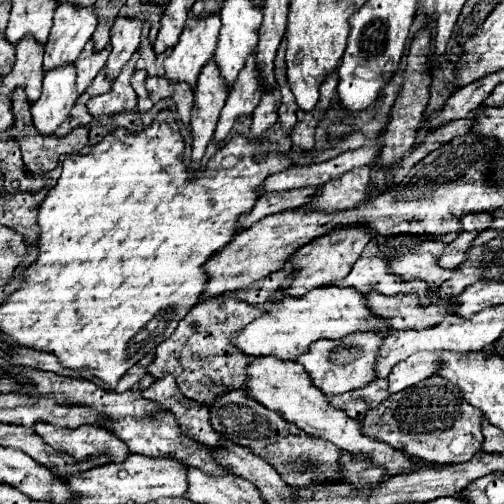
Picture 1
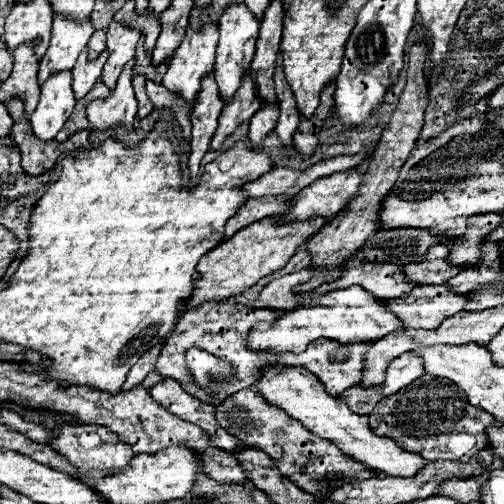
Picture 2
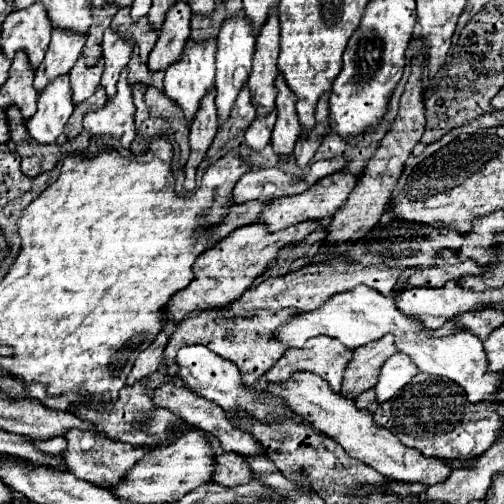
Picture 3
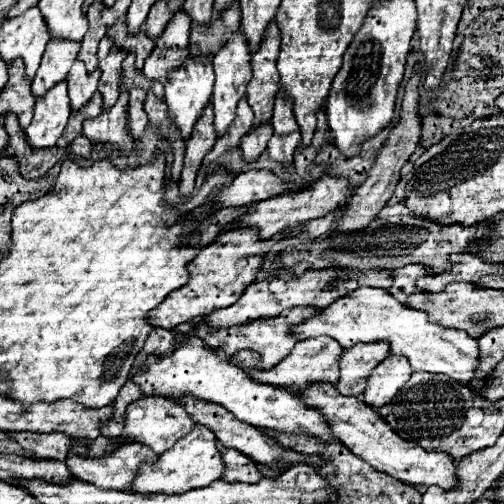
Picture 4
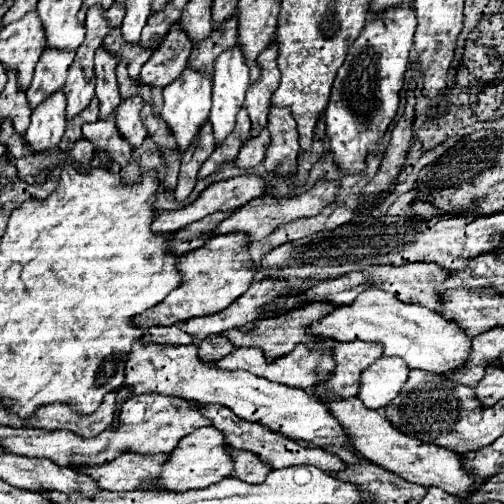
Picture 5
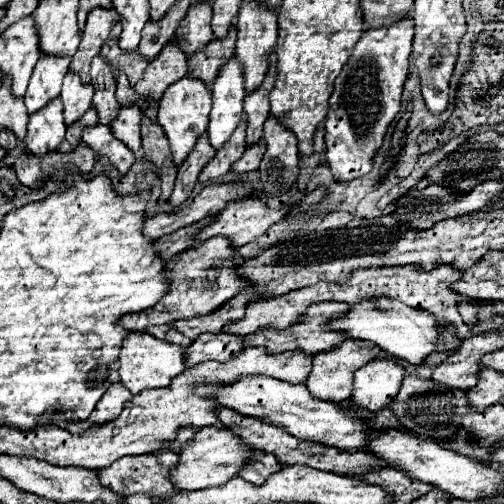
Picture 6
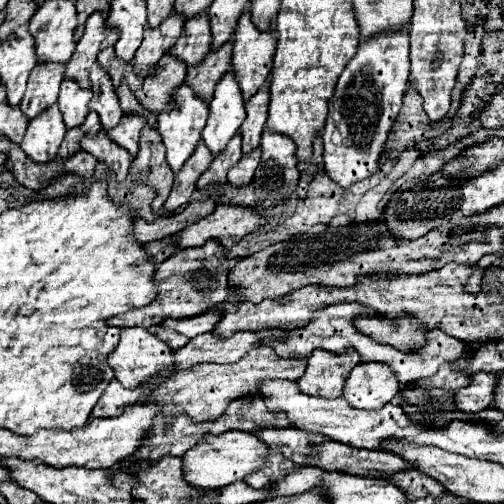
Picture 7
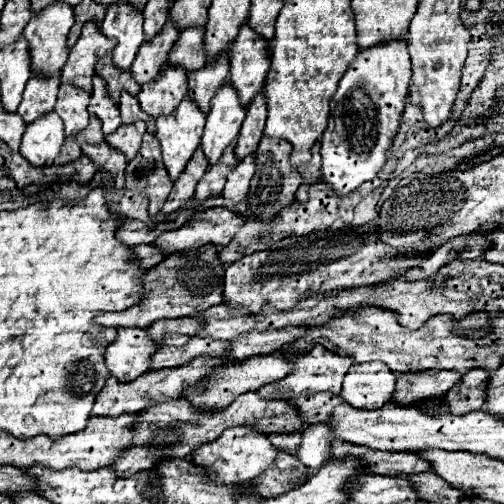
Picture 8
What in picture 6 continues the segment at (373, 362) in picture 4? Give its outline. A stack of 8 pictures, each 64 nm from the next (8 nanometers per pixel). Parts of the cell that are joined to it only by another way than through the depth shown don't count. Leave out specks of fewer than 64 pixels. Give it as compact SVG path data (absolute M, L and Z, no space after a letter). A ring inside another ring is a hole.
M344 340L342 344L338 344L336 348L332 348L328 352L318 352L314 356L314 368L306 382L308 392L320 400L328 400L328 402L336 402L336 404L350 400L354 372L358 368L362 368L364 364L372 362L374 358L378 358L378 354L380 354L380 348L376 348L376 344L368 344L368 342L360 342L360 340Z

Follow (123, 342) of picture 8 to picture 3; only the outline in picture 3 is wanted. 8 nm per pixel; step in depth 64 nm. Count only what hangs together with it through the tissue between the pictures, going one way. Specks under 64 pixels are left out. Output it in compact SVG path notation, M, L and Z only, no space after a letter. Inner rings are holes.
M200 344L180 348L178 366L180 366L180 374L176 378L170 378L174 384L184 384L198 396L216 402L224 410L234 410L234 412L248 410L250 416L254 416L256 420L264 420L264 422L270 422L272 418L280 418L280 416L294 416L282 404L280 398L274 398L268 392L258 392L254 388L246 388L244 384L240 384L240 372L238 372L236 364L232 364L230 360L224 360L222 356L216 356L214 352L210 352L208 348L204 348Z

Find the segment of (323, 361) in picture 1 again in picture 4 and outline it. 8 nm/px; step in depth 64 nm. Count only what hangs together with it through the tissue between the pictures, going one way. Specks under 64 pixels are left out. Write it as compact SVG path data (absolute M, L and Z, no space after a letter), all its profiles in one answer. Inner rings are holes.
M316 336L316 338L308 338L304 342L296 342L292 352L284 360L280 360L272 370L256 368L256 352L238 352L236 356L230 358L230 362L250 370L250 376L264 382L264 384L272 384L272 386L280 386L280 388L288 388L288 390L290 388L298 390L298 388L308 386L310 382L336 384L340 378L338 362L342 358L342 352L344 352L344 348L336 340L332 340L330 336Z

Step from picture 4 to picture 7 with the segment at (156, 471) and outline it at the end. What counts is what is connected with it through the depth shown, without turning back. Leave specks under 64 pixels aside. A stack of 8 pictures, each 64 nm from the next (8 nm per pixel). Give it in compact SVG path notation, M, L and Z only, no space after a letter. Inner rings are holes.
M230 430L230 432L222 432L220 436L206 434L202 440L198 440L194 448L190 448L182 456L184 480L194 488L206 488L206 490L224 488L236 480L242 480L248 472L254 472L256 468L260 468L266 456L268 456L268 446L250 432Z

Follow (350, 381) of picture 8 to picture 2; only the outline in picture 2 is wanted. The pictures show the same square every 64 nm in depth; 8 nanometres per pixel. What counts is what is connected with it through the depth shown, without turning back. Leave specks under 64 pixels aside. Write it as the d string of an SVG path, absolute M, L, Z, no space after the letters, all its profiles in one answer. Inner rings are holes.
M406 352L404 356L398 356L388 366L386 380L384 380L384 396L396 394L406 384L418 380L424 374L426 374L424 360L416 352Z

